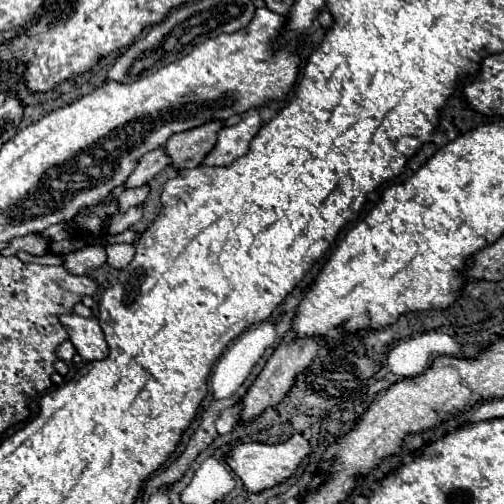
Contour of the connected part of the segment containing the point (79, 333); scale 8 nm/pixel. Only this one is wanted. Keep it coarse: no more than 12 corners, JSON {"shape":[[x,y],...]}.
{"shape":[[63,314],[59,322],[87,362],[109,354],[95,318]]}

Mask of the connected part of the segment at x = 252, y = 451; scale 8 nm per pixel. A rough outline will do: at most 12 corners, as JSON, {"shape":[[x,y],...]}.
{"shape":[[301,434],[245,442],[225,454],[257,494],[285,482],[309,454]]}

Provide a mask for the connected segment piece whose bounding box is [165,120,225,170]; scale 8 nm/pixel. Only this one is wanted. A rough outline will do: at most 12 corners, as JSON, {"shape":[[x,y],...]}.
{"shape":[[223,120],[171,136],[173,168],[199,166],[215,148]]}

